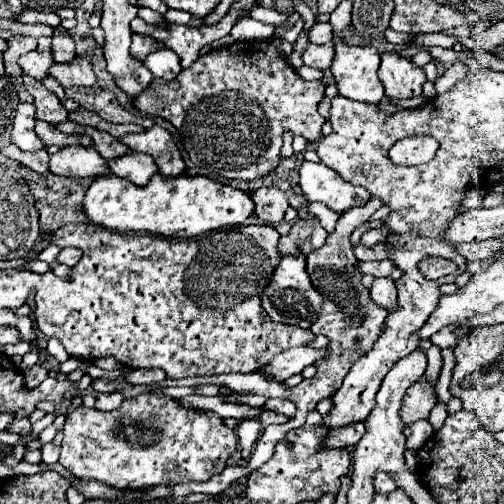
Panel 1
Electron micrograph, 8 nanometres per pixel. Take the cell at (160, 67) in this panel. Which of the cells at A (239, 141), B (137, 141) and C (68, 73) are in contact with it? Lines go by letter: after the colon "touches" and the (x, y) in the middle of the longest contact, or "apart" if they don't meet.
A: touches (168, 82)
B: apart
C: apart

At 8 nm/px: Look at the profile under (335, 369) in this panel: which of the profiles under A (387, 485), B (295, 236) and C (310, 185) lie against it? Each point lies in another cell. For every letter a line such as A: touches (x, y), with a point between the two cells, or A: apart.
A: apart
B: touches (320, 246)
C: touches (356, 206)

